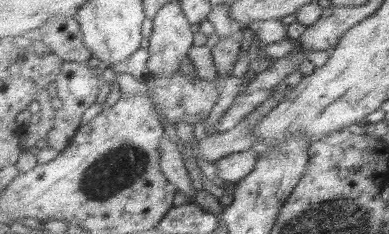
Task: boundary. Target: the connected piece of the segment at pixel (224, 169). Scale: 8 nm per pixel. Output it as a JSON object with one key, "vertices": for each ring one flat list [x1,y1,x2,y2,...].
{"vertices":[[257,149,230,154,217,161,218,175,225,184,235,186,237,182,248,177,259,160,260,152]]}

